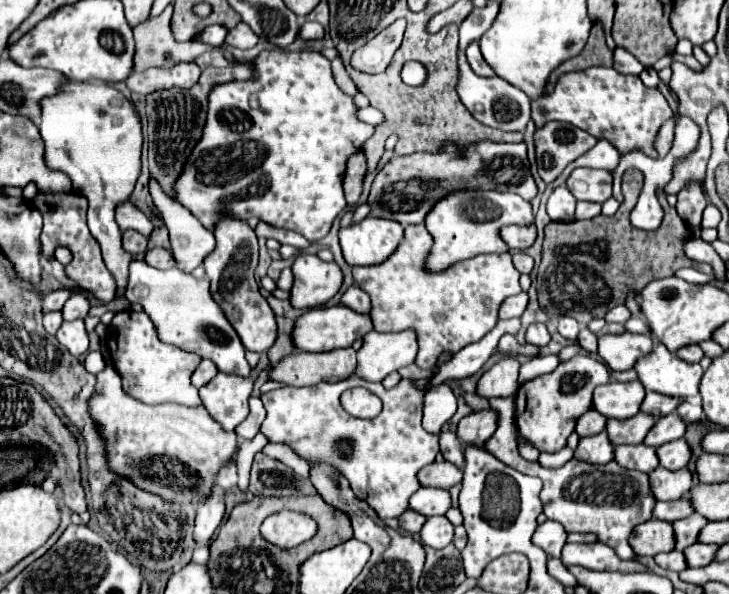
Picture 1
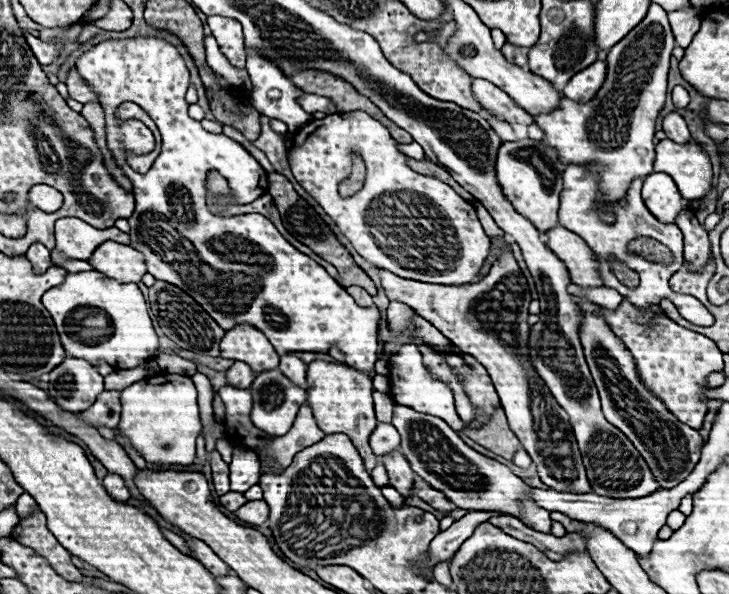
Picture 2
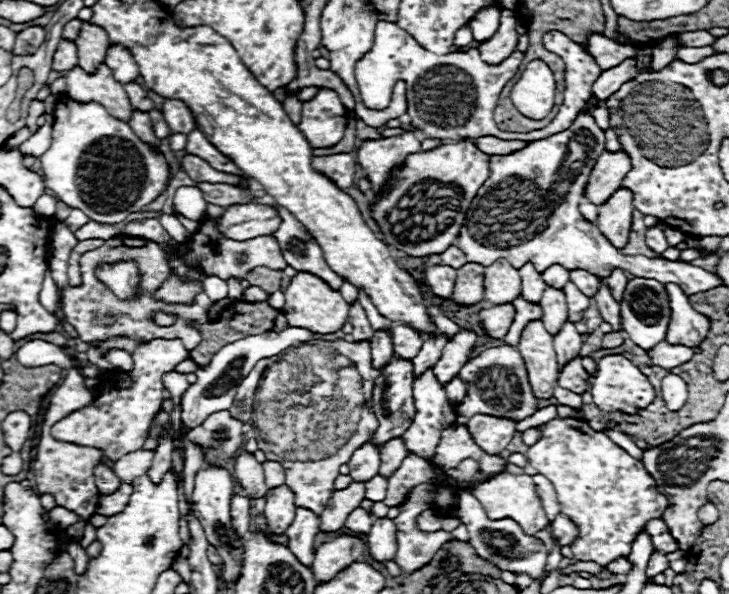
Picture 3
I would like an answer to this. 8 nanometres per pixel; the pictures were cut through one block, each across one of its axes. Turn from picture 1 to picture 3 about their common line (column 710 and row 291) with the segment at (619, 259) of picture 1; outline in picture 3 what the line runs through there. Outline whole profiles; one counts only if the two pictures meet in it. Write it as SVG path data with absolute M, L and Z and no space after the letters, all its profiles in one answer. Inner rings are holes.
M256 268L254 272L248 274L248 282L254 286L264 288L268 294L280 290L280 282L282 282L282 272L278 270L270 270L270 268Z

